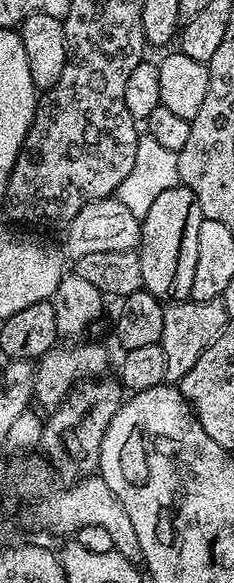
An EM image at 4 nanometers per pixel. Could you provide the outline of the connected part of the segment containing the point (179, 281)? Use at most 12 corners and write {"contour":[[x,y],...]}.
{"contour":[[186,186],[166,189],[140,225],[143,290],[191,296],[204,218]]}

